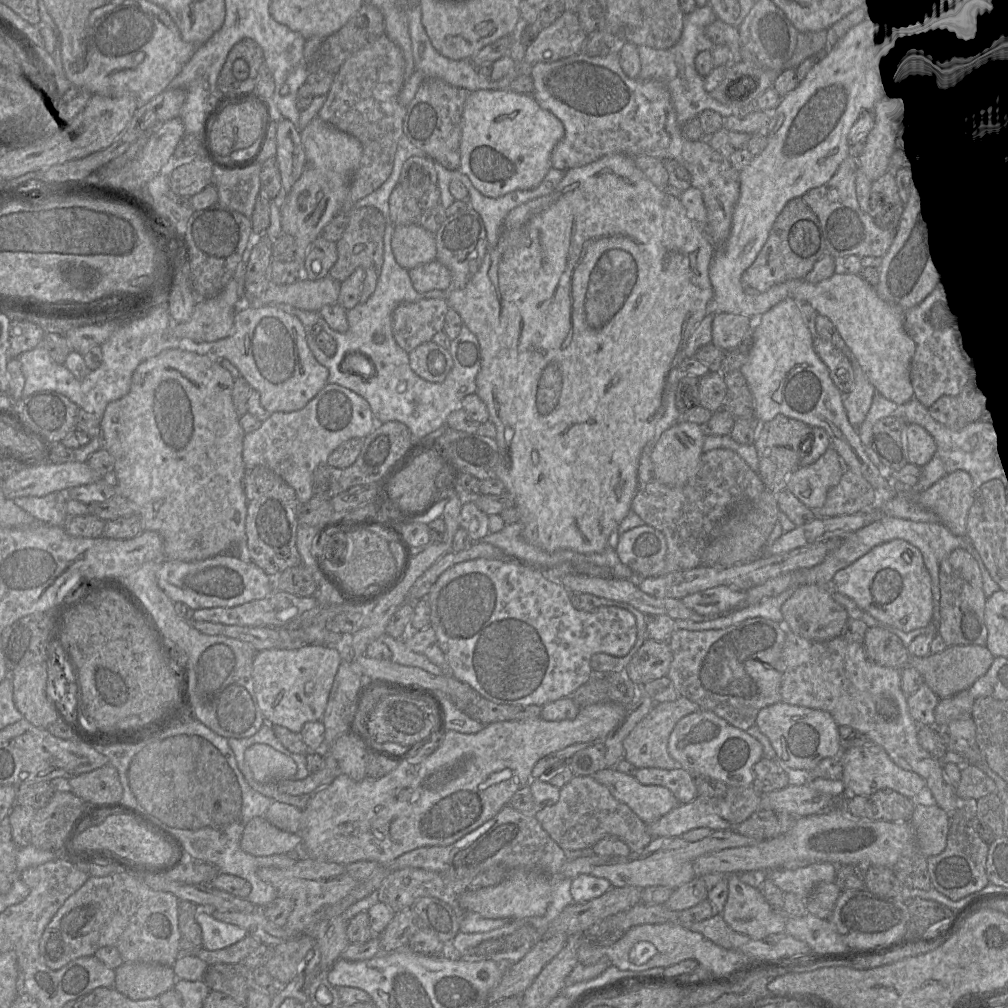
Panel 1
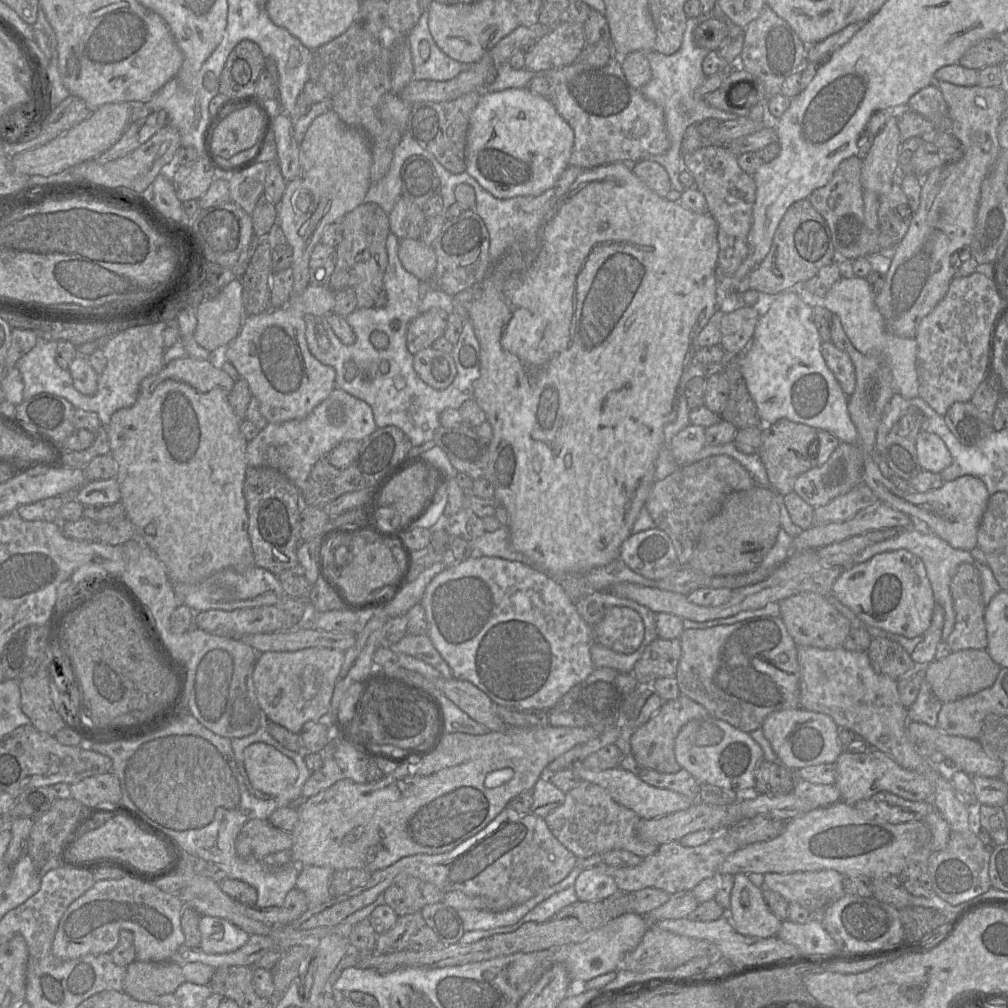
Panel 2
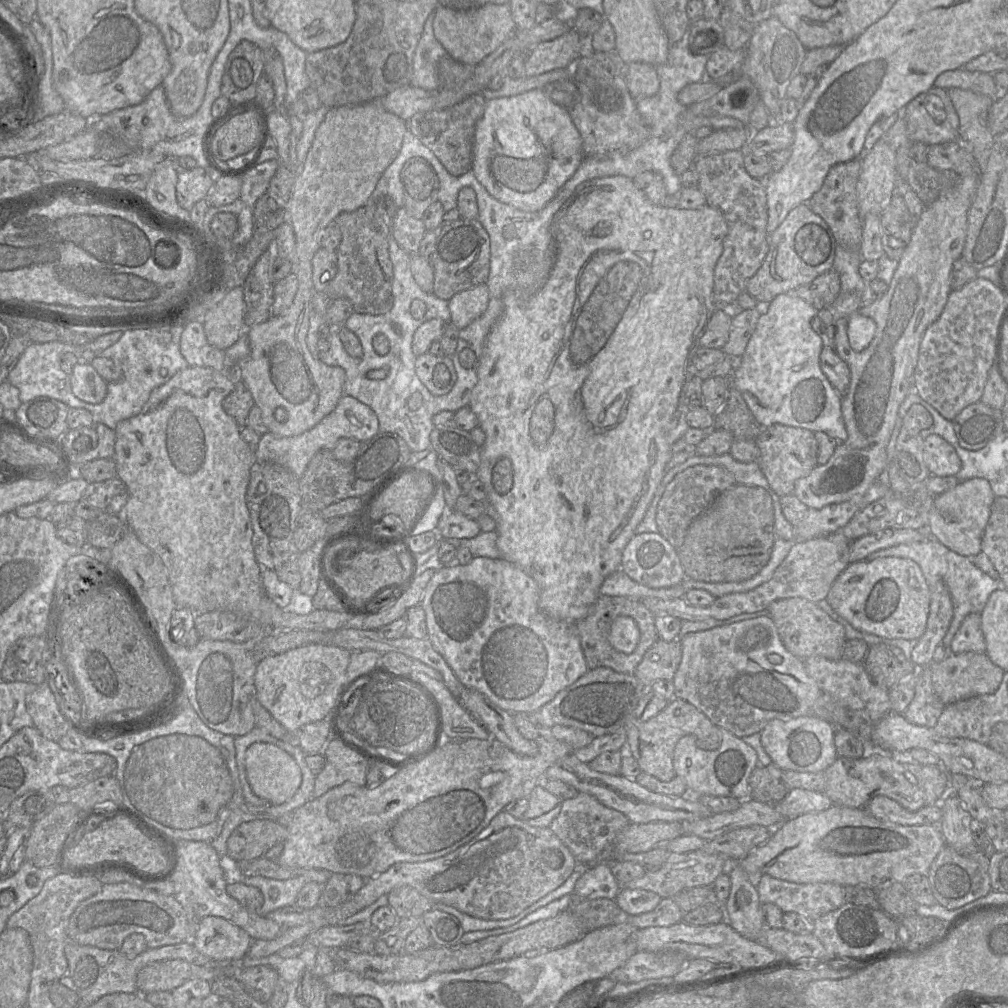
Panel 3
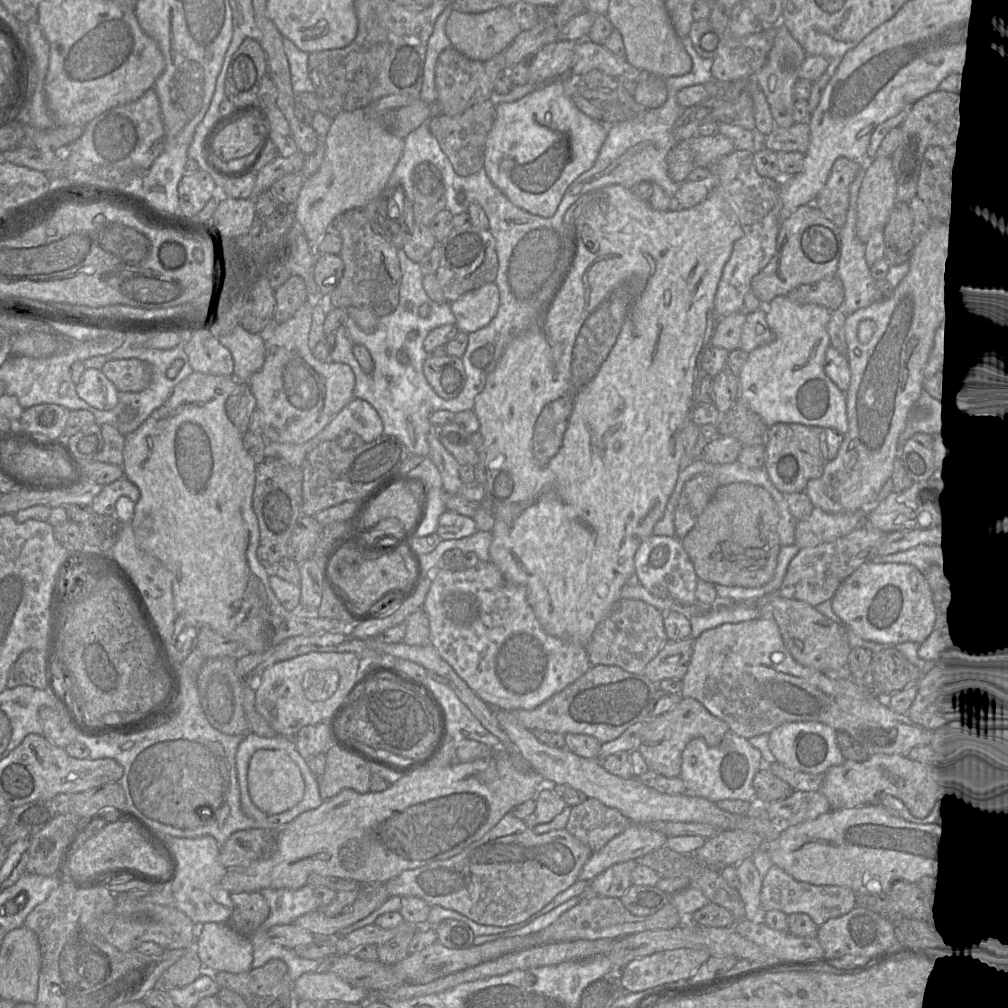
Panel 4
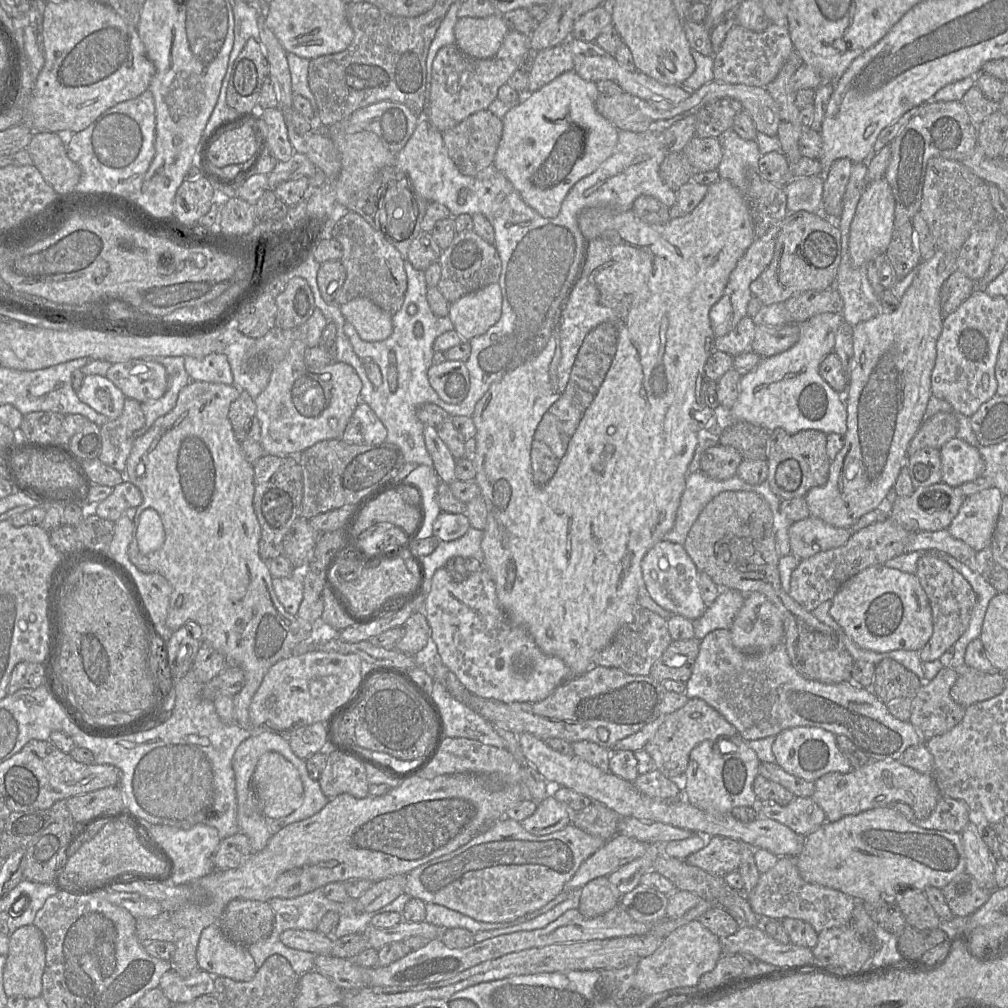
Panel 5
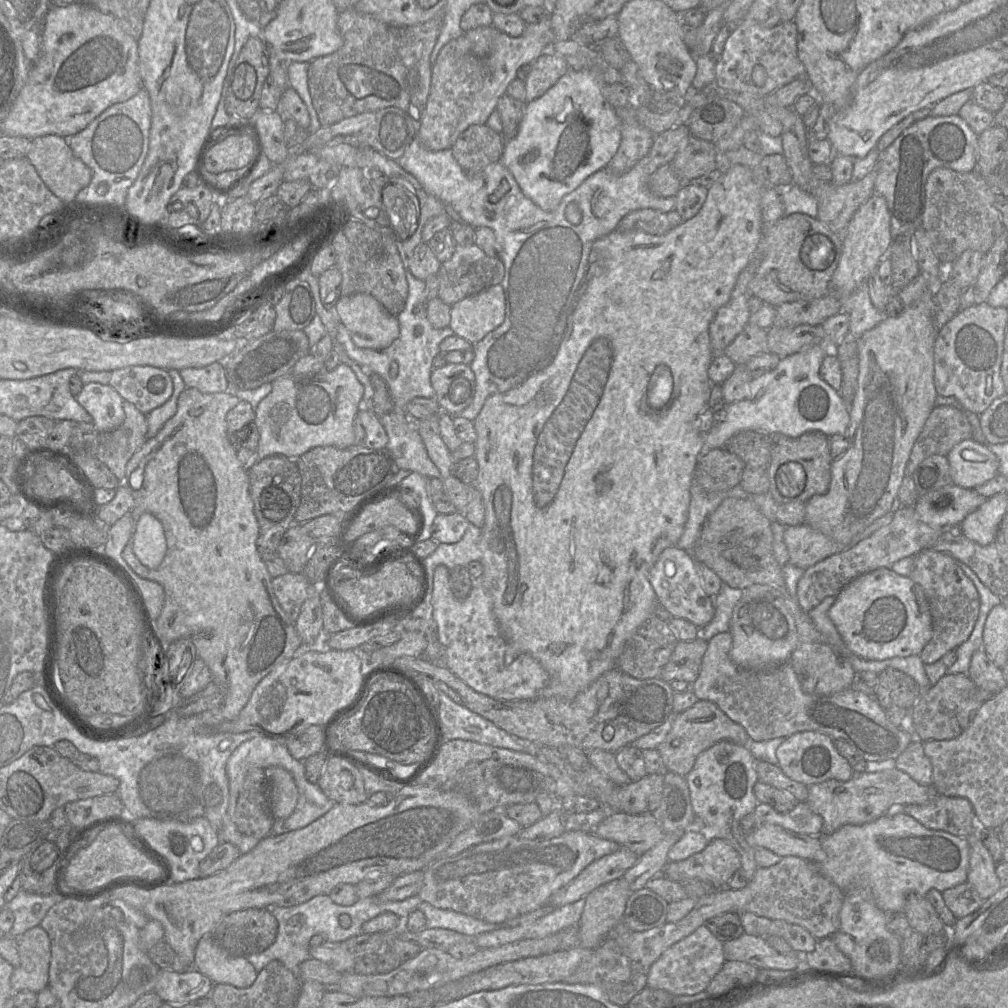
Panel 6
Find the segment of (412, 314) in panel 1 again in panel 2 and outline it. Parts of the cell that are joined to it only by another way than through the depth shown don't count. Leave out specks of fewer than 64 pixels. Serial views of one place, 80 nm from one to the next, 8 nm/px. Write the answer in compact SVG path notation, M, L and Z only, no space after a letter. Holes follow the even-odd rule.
M431 308L414 318L407 328L407 348L412 355L428 348L439 337L444 336L447 327L448 313L440 308Z

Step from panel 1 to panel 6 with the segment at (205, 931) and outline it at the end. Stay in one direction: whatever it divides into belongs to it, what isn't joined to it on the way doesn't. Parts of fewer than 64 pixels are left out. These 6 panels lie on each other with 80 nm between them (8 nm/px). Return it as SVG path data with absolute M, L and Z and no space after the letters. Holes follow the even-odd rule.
M212 934L198 942L194 968L210 978L214 984L229 984L237 988L250 987L258 972L246 957L235 957L224 950Z

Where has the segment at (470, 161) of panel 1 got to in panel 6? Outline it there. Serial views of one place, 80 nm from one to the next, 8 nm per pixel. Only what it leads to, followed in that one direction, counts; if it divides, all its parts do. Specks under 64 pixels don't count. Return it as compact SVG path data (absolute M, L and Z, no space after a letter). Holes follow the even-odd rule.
M568 69L568 71L542 96L526 103L525 113L519 125L517 134L513 138L505 140L500 161L511 171L523 193L545 211L554 210L566 194L577 188L588 176L605 168L620 146L622 140L622 121L618 116L616 109L608 102L603 94L603 87L605 84L606 82L604 81L600 70Z

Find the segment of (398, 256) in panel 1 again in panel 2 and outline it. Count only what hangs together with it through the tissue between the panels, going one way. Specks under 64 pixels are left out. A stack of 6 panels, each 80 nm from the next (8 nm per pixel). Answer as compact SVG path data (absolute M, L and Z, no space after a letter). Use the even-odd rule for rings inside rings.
M401 239L398 256L403 267L420 281L433 280L437 260L432 246L420 239Z

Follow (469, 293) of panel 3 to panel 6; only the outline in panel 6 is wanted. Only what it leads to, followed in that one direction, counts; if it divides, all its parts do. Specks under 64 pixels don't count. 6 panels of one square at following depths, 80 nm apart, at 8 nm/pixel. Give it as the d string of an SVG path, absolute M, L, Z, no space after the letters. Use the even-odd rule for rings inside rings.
M496 284L451 305L454 334L474 344L497 328L505 318L503 287Z

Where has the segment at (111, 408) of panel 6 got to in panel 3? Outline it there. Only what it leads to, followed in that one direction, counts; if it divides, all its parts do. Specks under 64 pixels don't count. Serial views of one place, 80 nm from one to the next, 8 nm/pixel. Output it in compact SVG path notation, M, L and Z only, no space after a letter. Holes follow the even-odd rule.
M79 362L73 367L70 382L73 394L90 404L101 403L107 394L108 383L89 362Z

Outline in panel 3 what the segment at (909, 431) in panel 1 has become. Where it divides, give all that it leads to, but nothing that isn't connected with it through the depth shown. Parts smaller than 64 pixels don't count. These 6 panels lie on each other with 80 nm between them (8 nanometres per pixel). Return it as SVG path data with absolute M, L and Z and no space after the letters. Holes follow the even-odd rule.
M936 434L924 438L923 458L931 475L955 476L961 468L961 460L953 446Z

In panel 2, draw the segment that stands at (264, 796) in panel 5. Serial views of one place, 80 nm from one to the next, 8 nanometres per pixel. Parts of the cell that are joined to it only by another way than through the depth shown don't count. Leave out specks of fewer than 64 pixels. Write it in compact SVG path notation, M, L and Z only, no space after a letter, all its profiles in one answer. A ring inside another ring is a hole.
M255 742L245 748L244 767L252 786L274 798L298 778L295 762L263 742Z

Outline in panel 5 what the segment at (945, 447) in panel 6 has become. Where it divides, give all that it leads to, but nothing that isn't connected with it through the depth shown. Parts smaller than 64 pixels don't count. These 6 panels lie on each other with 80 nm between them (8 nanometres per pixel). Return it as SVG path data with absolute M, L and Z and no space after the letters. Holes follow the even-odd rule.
M938 412L925 419L907 448L907 457L923 448L940 448L956 437L958 421L951 413Z

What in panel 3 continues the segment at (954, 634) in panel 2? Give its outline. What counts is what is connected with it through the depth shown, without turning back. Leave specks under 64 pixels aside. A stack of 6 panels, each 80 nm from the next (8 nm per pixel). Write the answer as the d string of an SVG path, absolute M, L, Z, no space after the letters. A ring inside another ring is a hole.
M970 613L965 617L951 641L950 649L953 654L986 653L986 642L981 627L981 614Z

